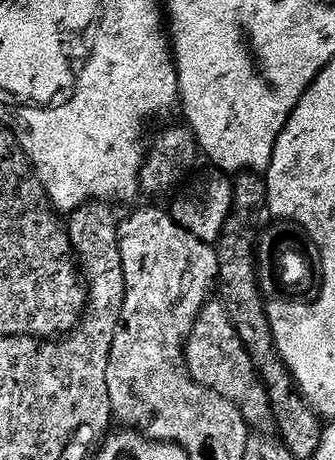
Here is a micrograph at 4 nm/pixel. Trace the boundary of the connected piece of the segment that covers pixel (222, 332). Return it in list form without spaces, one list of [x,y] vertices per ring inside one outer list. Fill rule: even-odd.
[[[208,302],[197,314],[197,320],[184,343],[183,363],[194,382],[206,390],[216,391],[222,399],[232,403],[245,425],[264,424],[267,420],[269,423],[273,419],[272,404],[268,401],[264,382],[248,356],[242,338],[238,338],[236,327],[232,325],[223,303]]]

